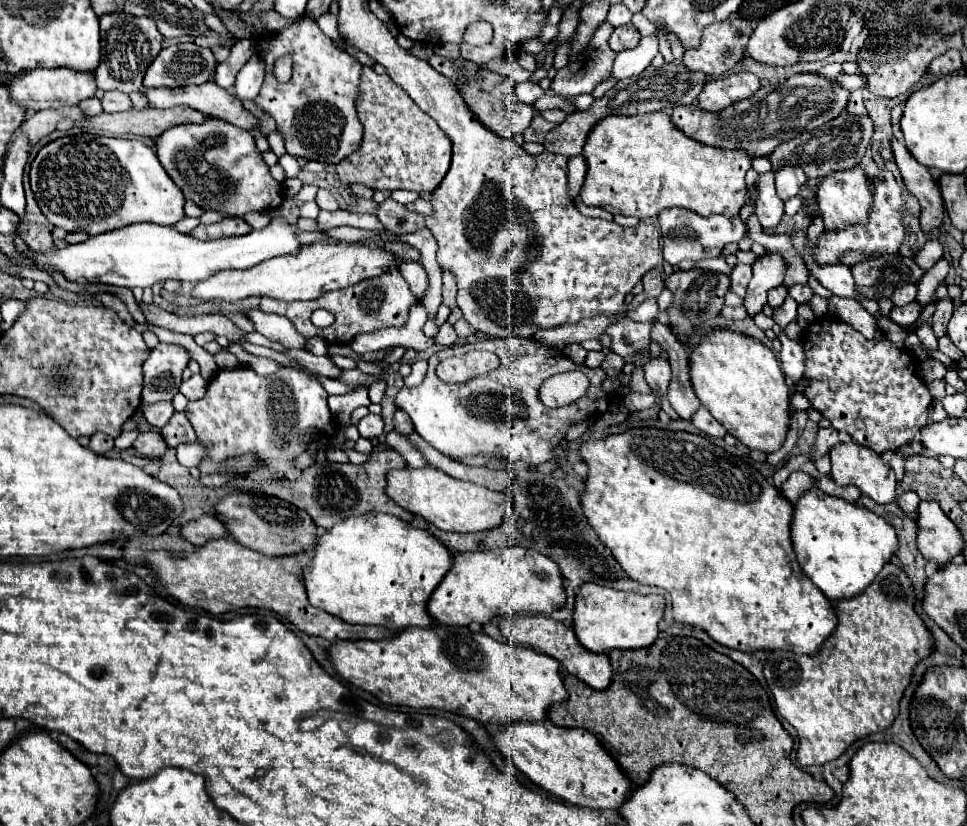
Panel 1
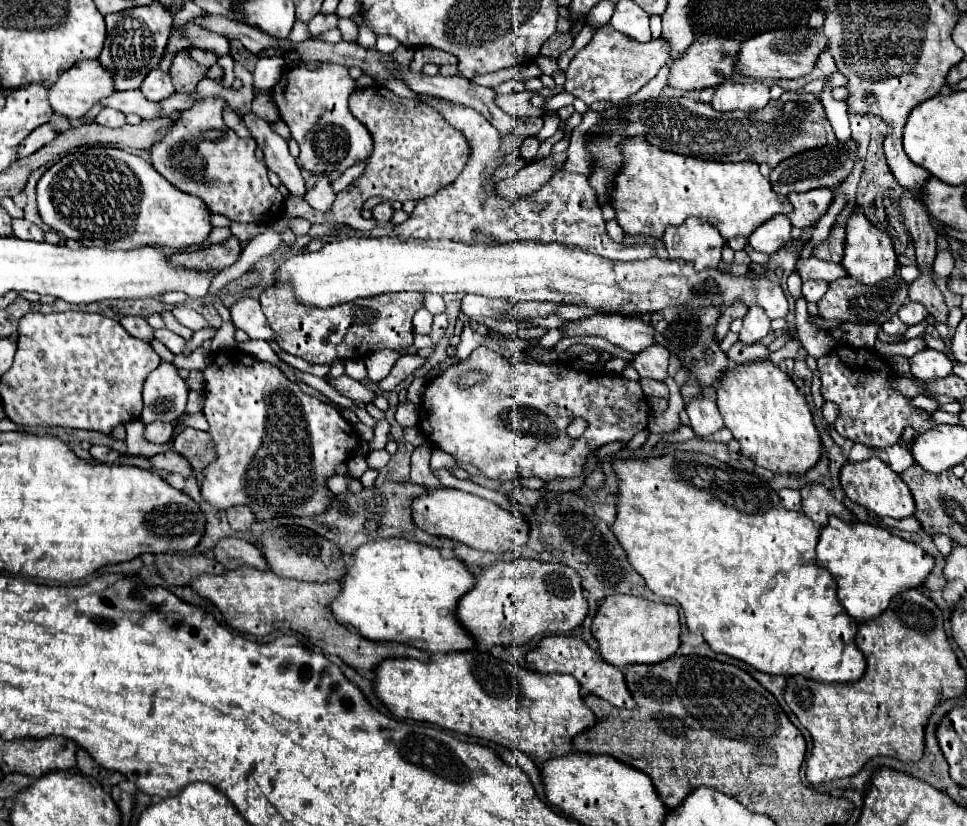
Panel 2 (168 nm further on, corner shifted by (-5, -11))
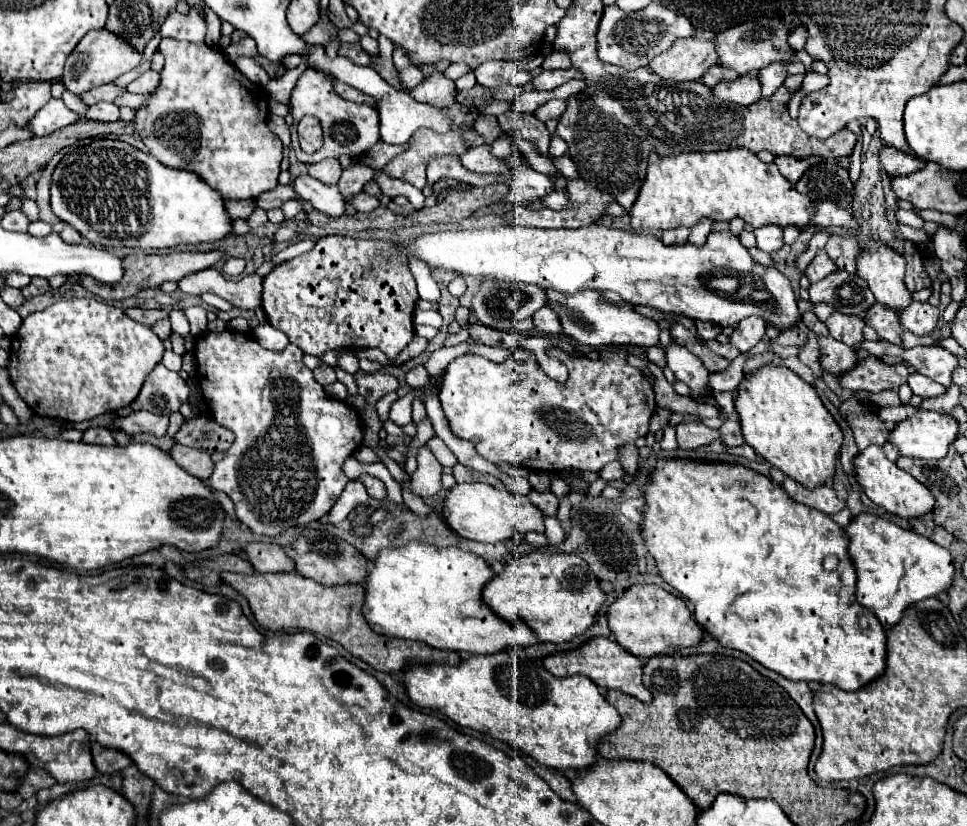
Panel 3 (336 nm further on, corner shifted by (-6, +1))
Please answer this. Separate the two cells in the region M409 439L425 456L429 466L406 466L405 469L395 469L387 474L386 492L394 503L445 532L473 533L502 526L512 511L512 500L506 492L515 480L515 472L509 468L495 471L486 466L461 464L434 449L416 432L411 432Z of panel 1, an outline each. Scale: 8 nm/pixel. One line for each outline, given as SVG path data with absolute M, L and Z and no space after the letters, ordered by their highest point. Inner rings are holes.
M411 432L409 439L412 444L416 445L416 449L419 449L421 454L425 456L430 467L440 469L447 473L447 475L455 477L455 479L475 483L475 485L483 486L490 491L501 493L508 492L510 485L512 485L515 480L516 473L510 471L509 468L495 471L486 466L473 467L461 464L450 457L446 457L437 451L437 449L434 449L431 444L427 444L427 441L416 432Z
M395 469L387 474L387 496L413 516L421 516L441 531L473 533L502 526L512 511L512 500L506 493L490 491L483 486L455 479L440 469Z

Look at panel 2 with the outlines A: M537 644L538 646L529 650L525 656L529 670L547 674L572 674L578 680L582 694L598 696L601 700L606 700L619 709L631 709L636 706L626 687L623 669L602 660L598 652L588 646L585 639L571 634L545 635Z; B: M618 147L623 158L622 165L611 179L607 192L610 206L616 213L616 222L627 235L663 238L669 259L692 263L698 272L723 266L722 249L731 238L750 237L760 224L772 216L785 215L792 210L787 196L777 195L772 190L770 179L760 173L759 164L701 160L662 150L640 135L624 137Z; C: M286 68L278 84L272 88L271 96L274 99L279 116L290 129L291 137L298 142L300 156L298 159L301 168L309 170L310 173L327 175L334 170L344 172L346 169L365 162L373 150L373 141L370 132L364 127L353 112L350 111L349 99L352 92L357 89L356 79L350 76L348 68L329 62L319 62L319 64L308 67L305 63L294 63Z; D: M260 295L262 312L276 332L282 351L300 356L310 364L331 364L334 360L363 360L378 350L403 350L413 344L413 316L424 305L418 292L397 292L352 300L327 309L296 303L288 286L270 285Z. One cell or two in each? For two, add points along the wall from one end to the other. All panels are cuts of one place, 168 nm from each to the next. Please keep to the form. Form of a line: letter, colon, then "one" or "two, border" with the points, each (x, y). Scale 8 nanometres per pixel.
A: one
B: two, border (663, 237), (669, 225), (697, 216), (711, 223), (727, 240)
C: one
D: one

